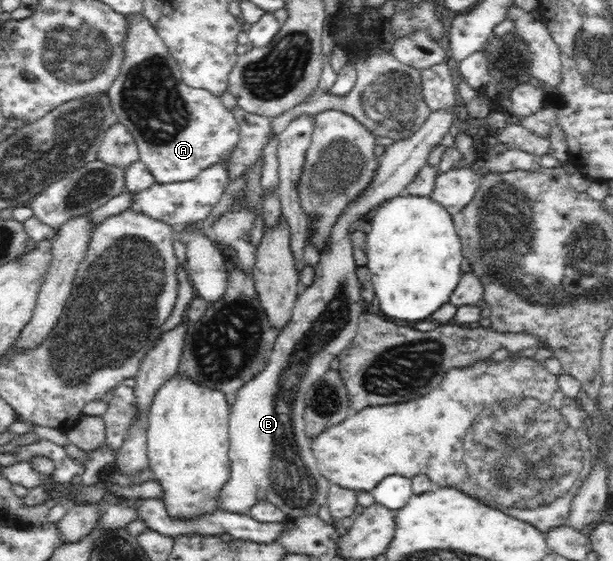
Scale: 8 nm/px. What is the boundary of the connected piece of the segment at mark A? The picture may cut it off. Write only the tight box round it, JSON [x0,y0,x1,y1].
[108,16,239,183]

